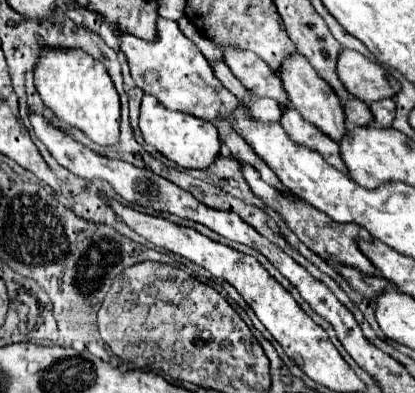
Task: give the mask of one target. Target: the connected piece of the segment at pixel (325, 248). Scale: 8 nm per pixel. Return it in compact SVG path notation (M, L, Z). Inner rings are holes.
M242 164L240 168L244 180L248 182L248 186L252 188L252 192L266 204L270 206L274 212L278 212L282 216L282 220L288 224L288 228L298 236L300 242L304 242L314 254L318 254L322 260L326 262L336 262L336 264L350 264L354 268L358 268L360 272L364 274L376 274L376 268L372 266L372 262L360 254L358 246L356 246L356 238L364 236L364 240L372 240L370 234L366 234L366 230L362 230L362 226L354 224L354 222L348 222L348 224L340 224L340 222L334 222L330 220L326 214L322 214L320 210L314 210L314 206L310 206L308 202L304 202L302 198L294 196L294 194L284 194L284 192L278 192L276 188L272 188L268 182L264 182L258 174L258 170L250 164Z

